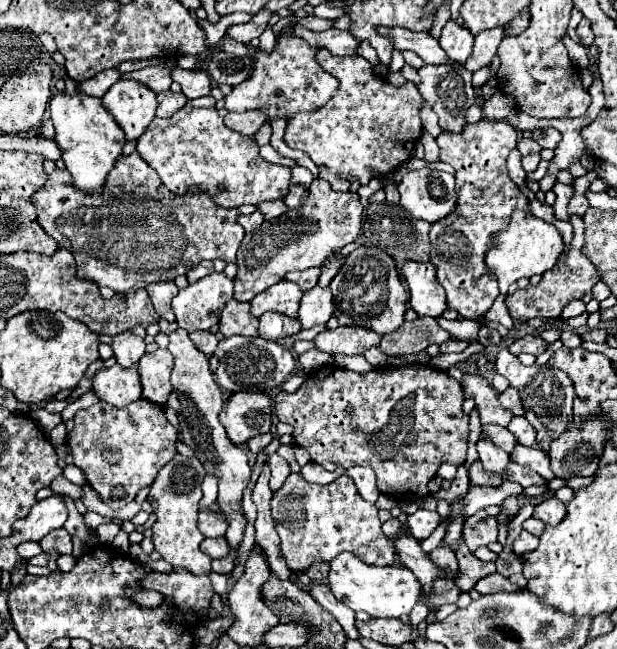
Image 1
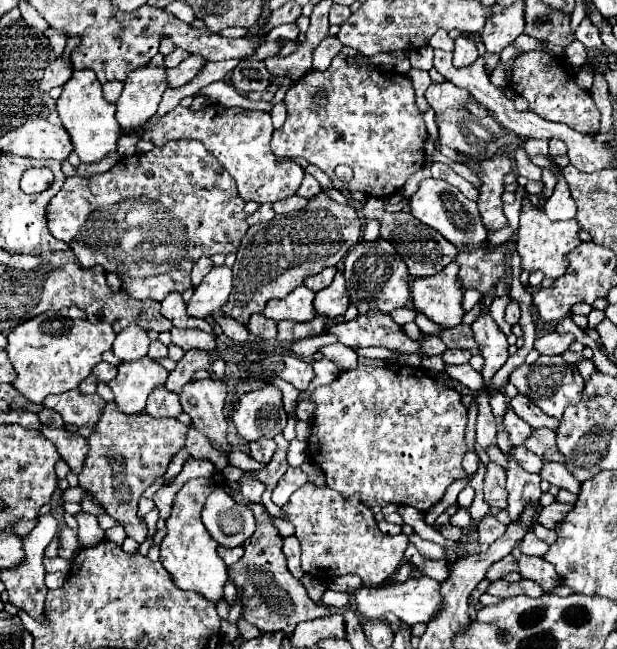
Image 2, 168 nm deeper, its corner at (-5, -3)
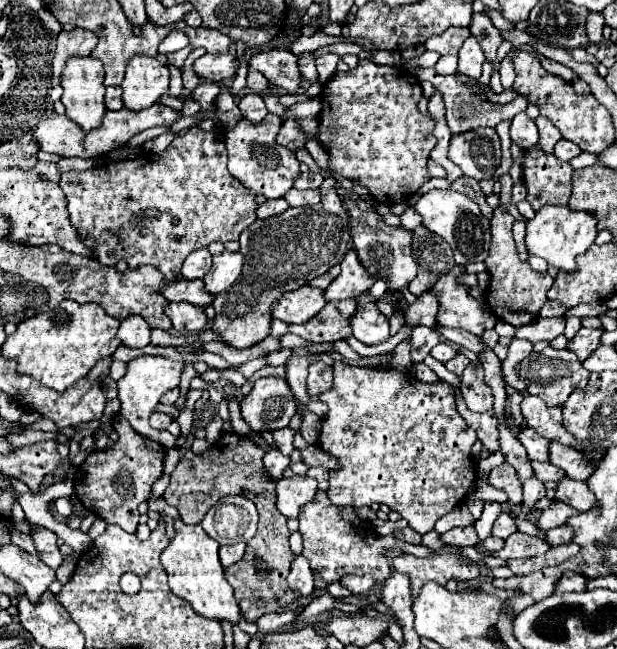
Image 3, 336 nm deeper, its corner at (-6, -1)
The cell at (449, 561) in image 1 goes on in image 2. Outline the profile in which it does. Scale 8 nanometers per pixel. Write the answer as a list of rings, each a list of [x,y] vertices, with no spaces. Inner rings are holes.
[[[412,534],[410,536],[410,542],[416,546],[416,550],[424,556],[424,558],[430,558],[430,560],[448,560],[446,558],[446,550],[434,542],[426,542],[422,540],[418,534]]]

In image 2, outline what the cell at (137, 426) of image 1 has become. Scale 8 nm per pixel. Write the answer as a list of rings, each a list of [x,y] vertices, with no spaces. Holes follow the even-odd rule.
[[[106,402],[98,422],[92,426],[92,434],[86,438],[88,454],[86,454],[86,460],[84,460],[84,470],[78,476],[80,486],[86,492],[94,494],[98,498],[98,502],[106,508],[106,512],[112,518],[116,518],[124,526],[126,534],[130,538],[134,538],[136,542],[146,540],[146,524],[144,524],[144,520],[138,520],[138,516],[136,516],[138,500],[142,498],[142,492],[166,472],[168,462],[176,456],[176,452],[184,448],[186,430],[188,430],[188,426],[184,426],[176,418],[154,418],[148,412],[128,416],[128,414],[120,412],[114,402]]]

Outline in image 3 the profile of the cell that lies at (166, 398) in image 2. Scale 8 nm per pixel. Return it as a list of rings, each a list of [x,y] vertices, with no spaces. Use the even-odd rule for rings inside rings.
[[[153,412],[151,414],[151,428],[167,430],[169,424],[171,424],[171,416],[169,414],[163,414],[163,412]]]

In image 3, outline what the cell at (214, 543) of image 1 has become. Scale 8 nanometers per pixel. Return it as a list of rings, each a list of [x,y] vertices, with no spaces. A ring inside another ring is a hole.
[[[235,544],[235,546],[221,546],[219,548],[219,558],[221,558],[221,564],[227,568],[231,564],[235,564],[245,552],[245,544]]]

